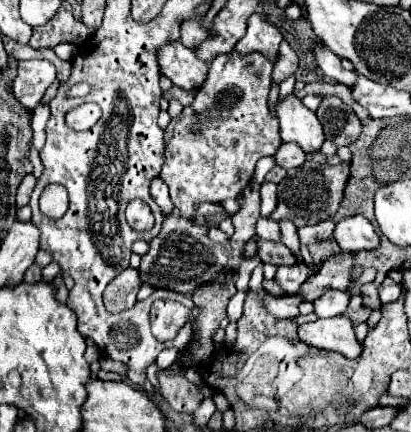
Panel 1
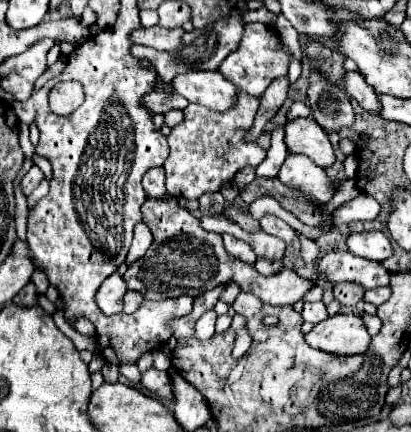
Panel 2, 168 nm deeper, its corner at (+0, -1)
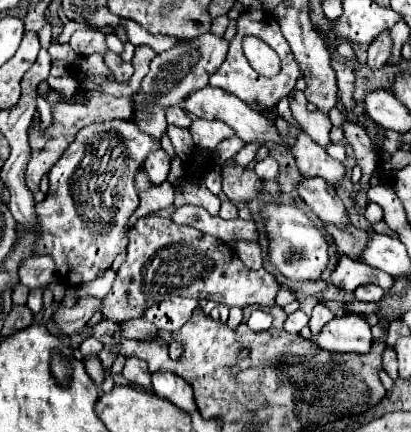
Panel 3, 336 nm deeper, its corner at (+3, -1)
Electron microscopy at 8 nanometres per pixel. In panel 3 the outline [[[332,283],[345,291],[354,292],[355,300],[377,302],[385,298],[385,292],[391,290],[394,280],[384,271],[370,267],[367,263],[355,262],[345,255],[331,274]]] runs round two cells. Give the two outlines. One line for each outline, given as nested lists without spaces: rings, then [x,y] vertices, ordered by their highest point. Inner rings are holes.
[[[345,255],[339,256],[339,261],[331,274],[332,283],[345,291],[355,291],[357,287],[372,284],[380,286],[384,292],[391,290],[394,280],[384,271],[370,267],[367,263],[355,262]]]
[[[372,284],[357,287],[354,292],[355,300],[362,302],[377,302],[385,298],[385,292],[380,286],[372,286]]]

